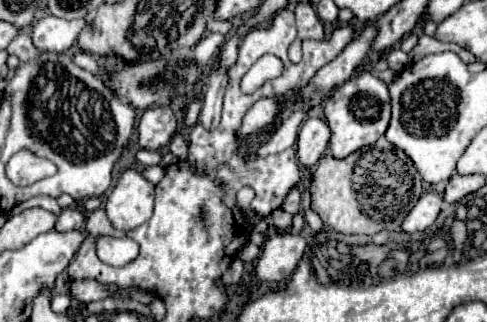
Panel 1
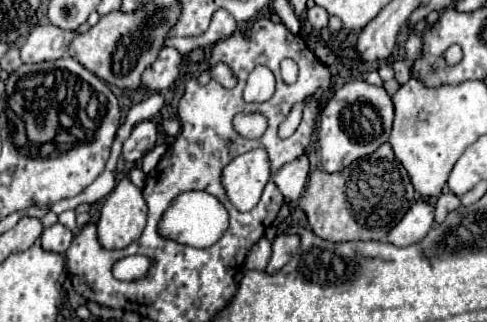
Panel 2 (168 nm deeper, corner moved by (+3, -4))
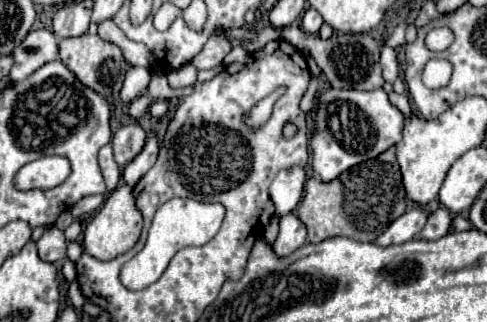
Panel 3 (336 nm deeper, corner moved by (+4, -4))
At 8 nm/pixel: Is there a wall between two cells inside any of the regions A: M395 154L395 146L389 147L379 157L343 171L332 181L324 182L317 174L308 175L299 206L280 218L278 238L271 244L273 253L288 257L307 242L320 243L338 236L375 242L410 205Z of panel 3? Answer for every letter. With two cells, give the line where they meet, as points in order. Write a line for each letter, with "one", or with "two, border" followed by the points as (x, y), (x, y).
A: two, border (295, 212), (294, 214), (306, 228), (307, 241)

